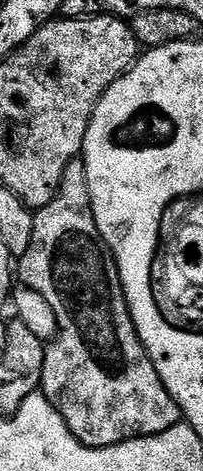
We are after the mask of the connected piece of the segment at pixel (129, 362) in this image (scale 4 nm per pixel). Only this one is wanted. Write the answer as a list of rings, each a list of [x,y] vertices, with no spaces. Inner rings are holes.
[[[81,158],[73,159],[68,165],[58,196],[48,205],[34,211],[32,245],[28,245],[28,253],[17,260],[16,275],[22,287],[32,288],[54,306],[60,320],[60,334],[46,349],[41,390],[61,412],[70,431],[79,441],[86,447],[115,447],[129,439],[159,435],[183,422],[184,416],[178,402],[164,385],[134,327],[118,263],[96,225],[94,207],[90,203],[86,164]],[[108,291],[114,291],[114,325],[108,325],[110,321],[106,319],[106,313],[100,313],[100,317],[94,319],[94,309],[106,309],[110,301]]]

